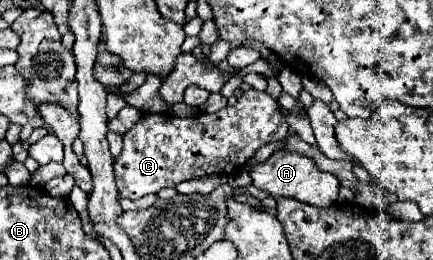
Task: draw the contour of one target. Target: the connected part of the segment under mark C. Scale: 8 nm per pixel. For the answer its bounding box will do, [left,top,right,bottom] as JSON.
[113,91,289,199]

